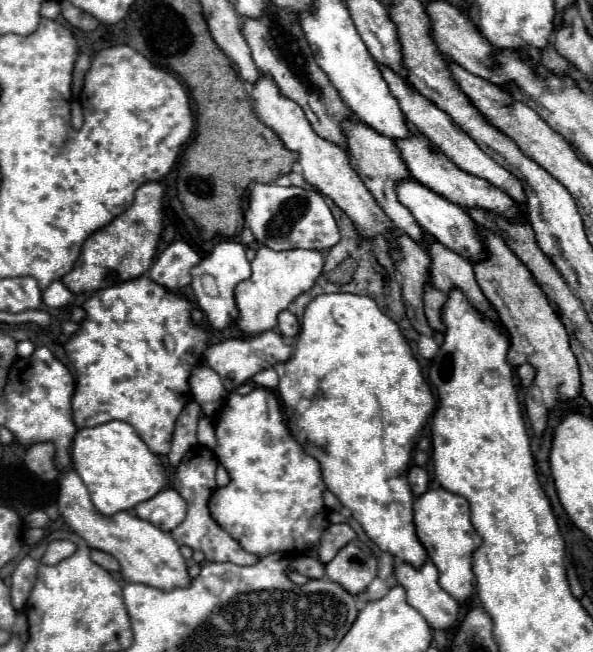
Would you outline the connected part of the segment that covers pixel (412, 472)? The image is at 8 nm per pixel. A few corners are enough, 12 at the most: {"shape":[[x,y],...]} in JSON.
{"shape":[[413,465],[409,485],[415,497],[427,491],[427,471]]}

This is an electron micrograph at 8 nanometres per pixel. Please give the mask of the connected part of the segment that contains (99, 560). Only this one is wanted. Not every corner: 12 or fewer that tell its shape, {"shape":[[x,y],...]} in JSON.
{"shape":[[93,549],[91,559],[107,571],[121,569],[109,553]]}

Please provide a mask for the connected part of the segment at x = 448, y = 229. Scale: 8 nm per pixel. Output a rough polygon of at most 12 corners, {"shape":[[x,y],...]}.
{"shape":[[415,179],[397,181],[405,205],[439,243],[485,257],[477,223]]}

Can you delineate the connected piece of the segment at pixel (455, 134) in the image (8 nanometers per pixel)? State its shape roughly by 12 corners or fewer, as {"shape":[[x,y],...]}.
{"shape":[[379,65],[403,115],[459,169],[525,201],[497,165],[433,101]]}

